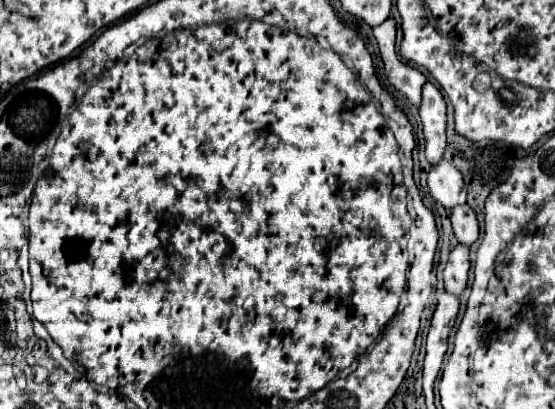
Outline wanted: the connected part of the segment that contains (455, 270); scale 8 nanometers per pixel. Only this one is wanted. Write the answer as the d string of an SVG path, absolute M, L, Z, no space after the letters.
M456 246L450 252L448 264L444 268L444 290L448 294L460 296L468 284L468 270L470 270L470 260L468 260L468 248L466 246Z

